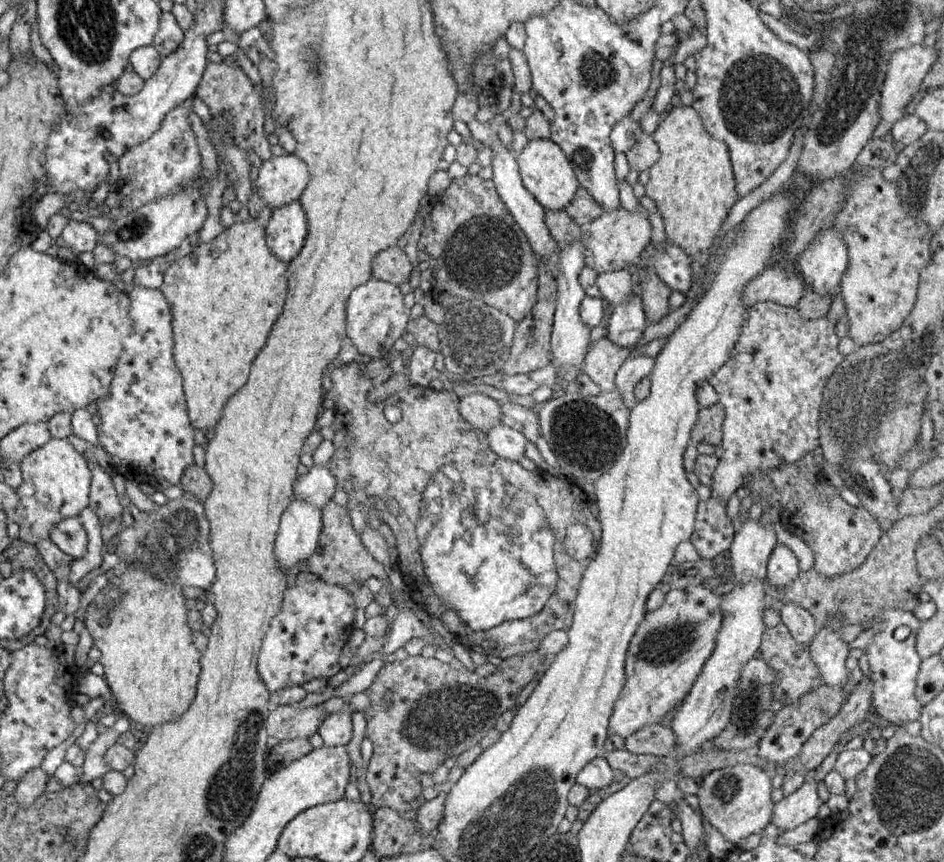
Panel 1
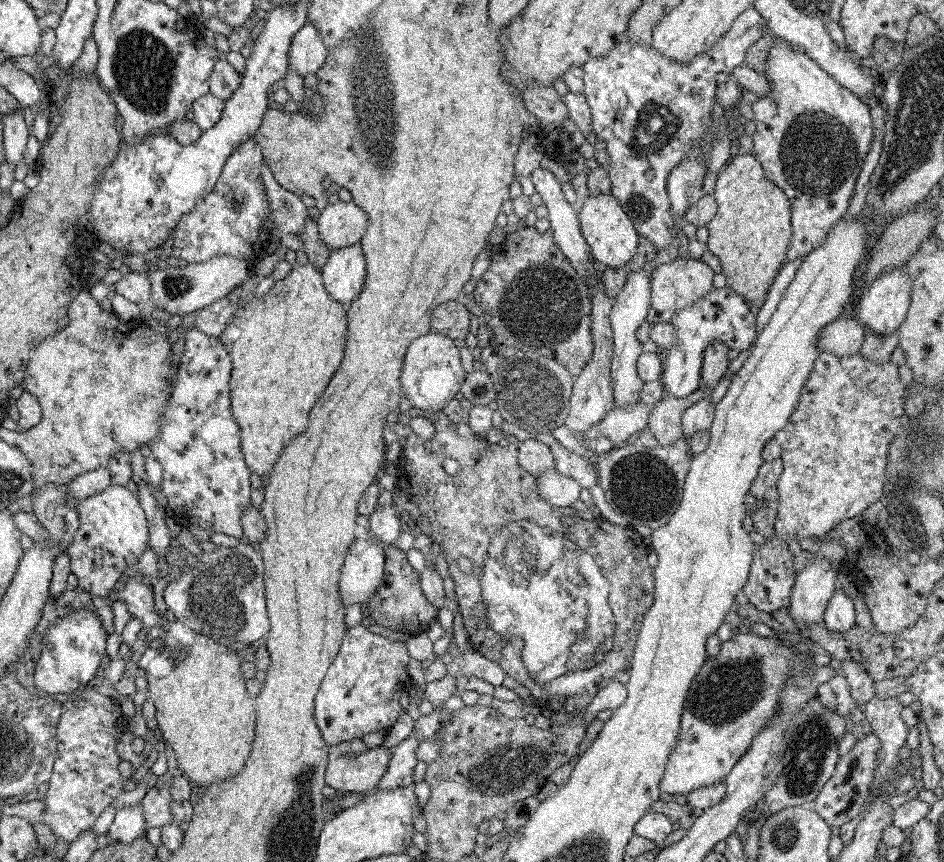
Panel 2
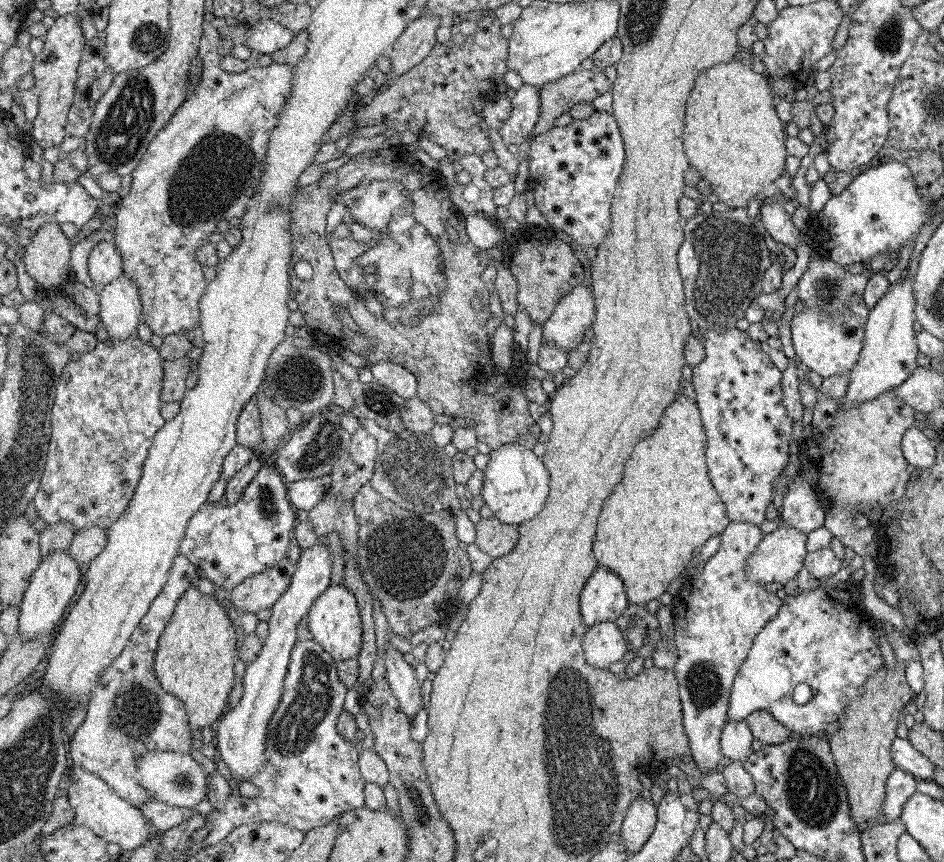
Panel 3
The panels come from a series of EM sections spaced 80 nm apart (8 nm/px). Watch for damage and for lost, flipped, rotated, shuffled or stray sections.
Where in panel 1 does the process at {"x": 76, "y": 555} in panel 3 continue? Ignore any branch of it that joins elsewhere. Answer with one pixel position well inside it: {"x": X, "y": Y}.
{"x": 779, "y": 285}

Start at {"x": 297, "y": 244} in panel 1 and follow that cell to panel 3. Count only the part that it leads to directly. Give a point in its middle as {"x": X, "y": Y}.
{"x": 603, "y": 598}

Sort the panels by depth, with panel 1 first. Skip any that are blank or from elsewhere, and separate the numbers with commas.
1, 2, 3

